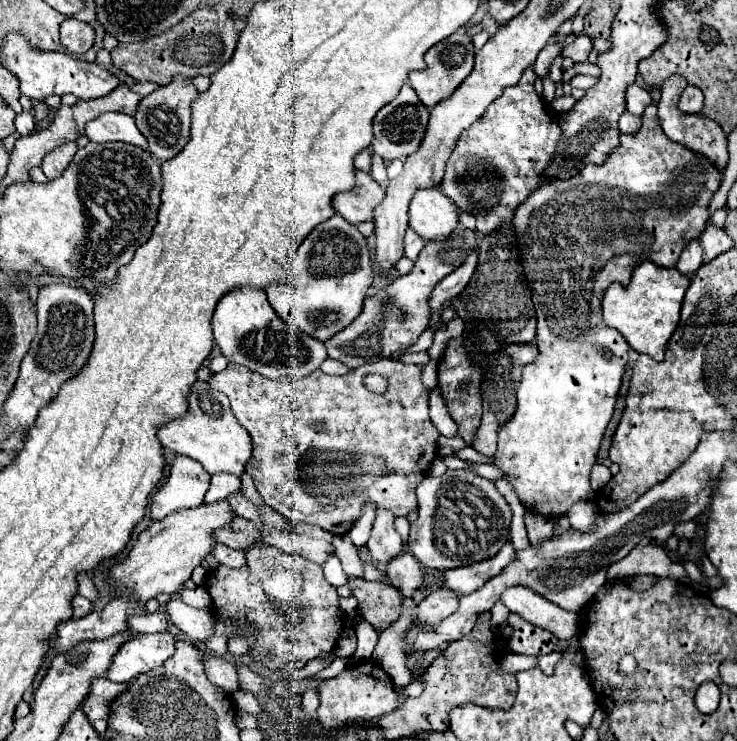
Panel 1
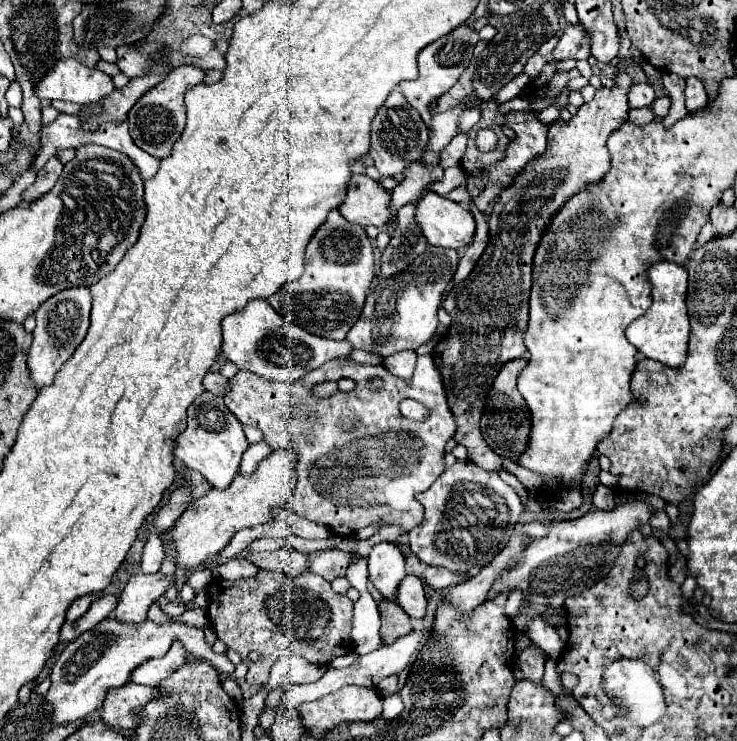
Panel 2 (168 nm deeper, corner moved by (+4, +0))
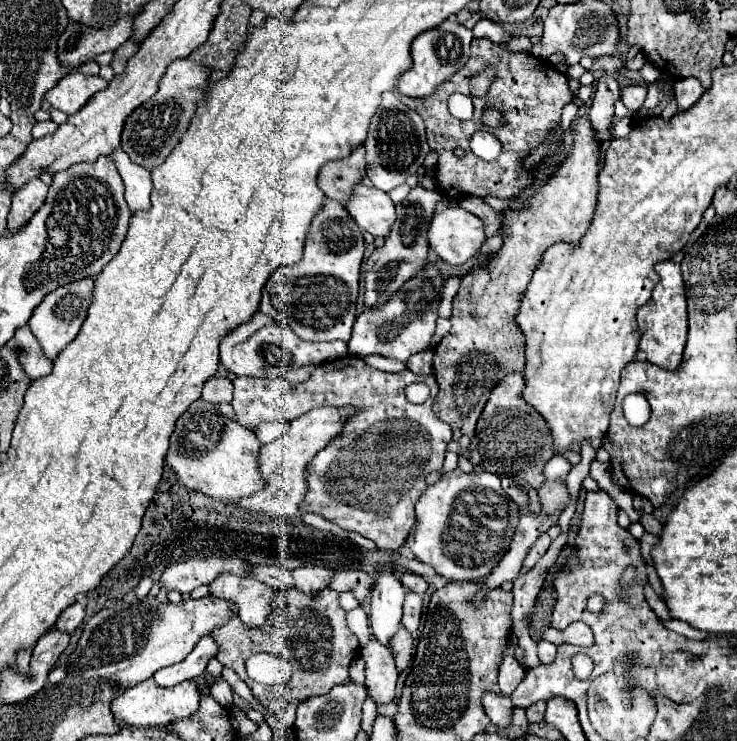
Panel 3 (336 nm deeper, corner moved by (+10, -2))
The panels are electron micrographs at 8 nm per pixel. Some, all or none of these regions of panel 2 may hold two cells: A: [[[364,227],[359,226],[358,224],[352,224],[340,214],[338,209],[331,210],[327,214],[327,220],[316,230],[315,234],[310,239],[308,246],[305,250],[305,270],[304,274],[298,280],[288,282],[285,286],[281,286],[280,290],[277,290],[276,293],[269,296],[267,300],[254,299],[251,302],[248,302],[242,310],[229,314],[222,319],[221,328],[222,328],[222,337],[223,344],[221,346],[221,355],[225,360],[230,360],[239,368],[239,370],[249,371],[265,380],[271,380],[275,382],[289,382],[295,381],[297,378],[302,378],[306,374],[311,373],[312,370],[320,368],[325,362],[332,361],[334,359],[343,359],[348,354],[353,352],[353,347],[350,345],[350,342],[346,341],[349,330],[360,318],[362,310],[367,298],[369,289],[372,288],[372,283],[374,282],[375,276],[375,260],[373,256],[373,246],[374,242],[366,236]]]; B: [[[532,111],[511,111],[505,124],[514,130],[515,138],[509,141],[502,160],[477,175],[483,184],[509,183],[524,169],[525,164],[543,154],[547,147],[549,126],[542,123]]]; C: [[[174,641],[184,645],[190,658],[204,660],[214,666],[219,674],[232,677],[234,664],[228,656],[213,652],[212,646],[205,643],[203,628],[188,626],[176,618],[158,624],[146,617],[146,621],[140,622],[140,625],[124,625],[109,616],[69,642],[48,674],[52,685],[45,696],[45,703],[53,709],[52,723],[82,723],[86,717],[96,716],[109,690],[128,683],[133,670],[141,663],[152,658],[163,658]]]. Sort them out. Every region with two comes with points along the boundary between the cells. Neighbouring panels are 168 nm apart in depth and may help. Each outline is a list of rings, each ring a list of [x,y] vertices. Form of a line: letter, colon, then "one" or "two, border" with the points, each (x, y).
A: two, border (267, 300), (267, 303), (282, 317), (296, 323), (311, 333), (331, 339), (345, 339)
B: one
C: one

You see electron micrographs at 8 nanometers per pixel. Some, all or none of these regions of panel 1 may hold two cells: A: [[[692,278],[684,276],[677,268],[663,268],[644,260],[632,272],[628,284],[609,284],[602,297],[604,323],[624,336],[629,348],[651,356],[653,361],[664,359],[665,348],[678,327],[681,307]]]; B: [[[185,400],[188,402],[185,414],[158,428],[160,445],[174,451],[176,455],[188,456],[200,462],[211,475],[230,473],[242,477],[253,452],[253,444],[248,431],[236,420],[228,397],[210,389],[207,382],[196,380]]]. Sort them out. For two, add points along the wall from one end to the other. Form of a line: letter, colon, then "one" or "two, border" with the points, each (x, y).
A: one
B: one

